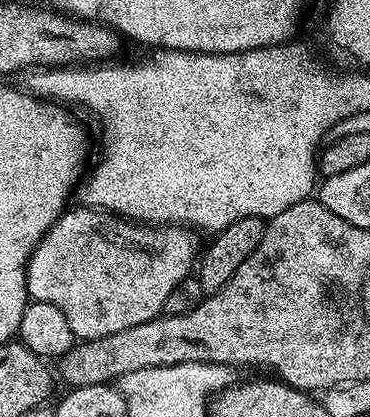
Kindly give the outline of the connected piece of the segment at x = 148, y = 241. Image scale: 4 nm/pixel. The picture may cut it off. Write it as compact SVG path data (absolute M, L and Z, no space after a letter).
M83 206L74 208L65 211L64 215L56 219L54 226L50 226L50 230L40 239L38 246L32 251L32 256L28 260L28 273L26 274L29 297L35 302L50 302L54 306L58 306L58 310L62 310L62 314L66 314L66 322L70 322L70 330L76 335L77 341L106 338L110 334L118 334L118 330L130 330L134 326L142 326L142 322L155 320L157 316L163 313L166 297L174 291L174 286L178 286L178 282L182 282L182 278L189 276L197 263L198 248L196 252L196 240L192 237L195 235L184 226L149 226L125 220L123 216L114 216L110 212L95 208Z

